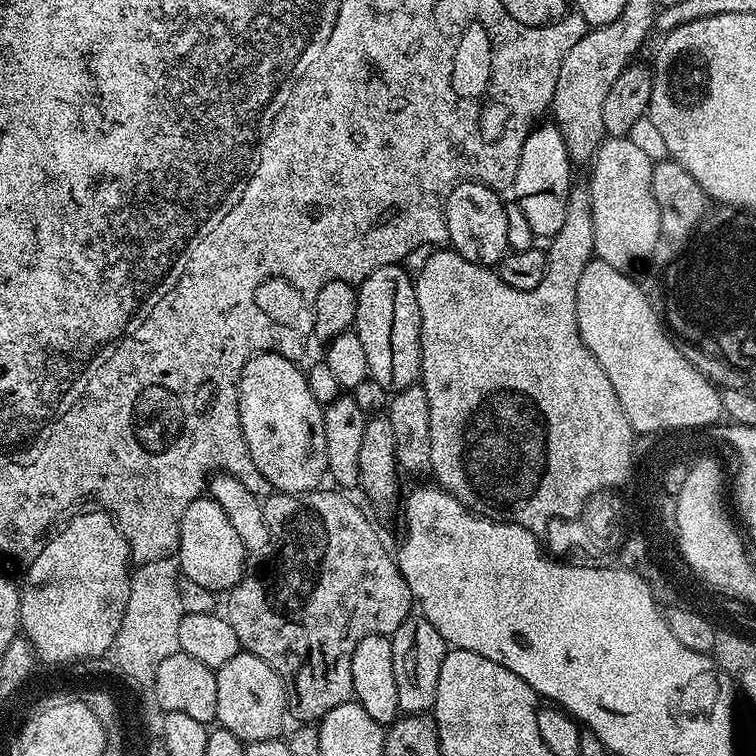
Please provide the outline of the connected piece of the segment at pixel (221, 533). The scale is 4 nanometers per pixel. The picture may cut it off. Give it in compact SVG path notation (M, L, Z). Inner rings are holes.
M211 498L190 502L180 523L178 563L183 579L198 582L198 586L206 586L206 590L211 592L224 594L243 576L246 567L244 559L246 553L242 538L238 538L230 518L226 518L226 510L222 510L222 506Z

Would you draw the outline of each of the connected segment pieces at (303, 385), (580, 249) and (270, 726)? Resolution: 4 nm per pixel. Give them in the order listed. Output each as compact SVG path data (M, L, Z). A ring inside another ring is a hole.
M260 352L257 356L252 356L247 362L240 375L240 387L238 389L238 399L240 401L240 425L242 426L242 434L246 438L246 446L250 458L254 458L254 466L262 474L262 478L266 478L266 482L270 482L270 486L276 492L310 492L321 487L320 484L326 480L328 463L326 462L326 430L324 429L324 409L314 398L314 394L310 394L310 386L308 385L307 375L299 368L301 365L295 360L288 360L278 352Z
M573 183L568 195L566 218L562 222L562 230L551 237L547 245L548 261L546 274L534 290L514 290L514 286L506 286L502 282L499 271L491 267L475 264L462 258L454 250L434 250L430 258L426 258L426 266L415 273L416 301L420 315L420 379L426 390L426 398L430 402L430 472L436 475L435 483L457 496L461 504L468 507L469 512L477 512L479 516L488 516L492 520L509 520L534 533L543 533L546 521L551 513L560 510L576 510L581 499L588 496L596 488L596 484L616 484L616 480L624 480L628 476L626 461L628 458L628 424L624 424L624 411L618 402L618 394L614 394L614 386L610 386L610 378L606 378L606 370L598 366L598 358L590 354L590 350L582 342L578 330L578 314L576 313L576 291L578 278L582 278L582 270L594 258L594 226L592 218L592 190L587 183Z
M241 651L226 666L215 669L218 682L218 714L215 723L230 730L245 744L277 739L285 731L284 715L289 715L288 690L282 678L262 658Z

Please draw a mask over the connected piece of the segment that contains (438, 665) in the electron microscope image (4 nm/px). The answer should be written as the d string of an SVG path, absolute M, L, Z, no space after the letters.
M413 614L406 618L406 622L402 622L398 626L398 630L393 632L391 637L392 649L394 650L394 682L398 686L398 706L401 713L404 714L428 714L436 707L436 695L438 694L438 674L442 674L442 666L444 665L444 656L449 652L449 645L445 644L442 634L438 634L438 630L434 630L434 626L430 626L428 619L422 614Z

